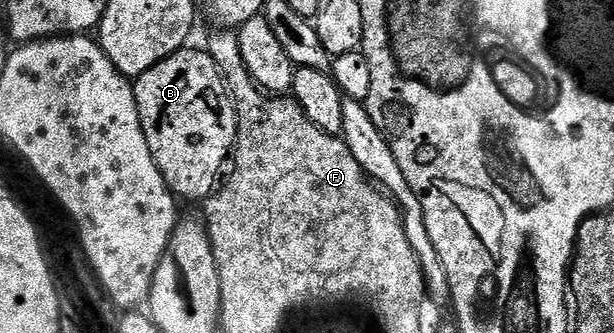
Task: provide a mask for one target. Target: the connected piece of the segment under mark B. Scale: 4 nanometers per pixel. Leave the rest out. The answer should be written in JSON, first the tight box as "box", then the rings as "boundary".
{"box":[133,48,238,203],"boundary":[[[190,48],[177,49],[144,71],[133,87],[144,139],[148,139],[148,151],[152,151],[166,186],[175,198],[202,203],[215,192],[214,180],[238,139],[238,112],[209,52]]]}

